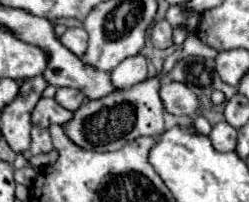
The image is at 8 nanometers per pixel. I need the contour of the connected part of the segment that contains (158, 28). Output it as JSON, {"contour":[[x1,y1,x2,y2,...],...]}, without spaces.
{"contour":[[162,19,162,21,156,21,152,27,150,27,150,41,154,43,154,47,158,49,166,49,172,45,172,25]]}

